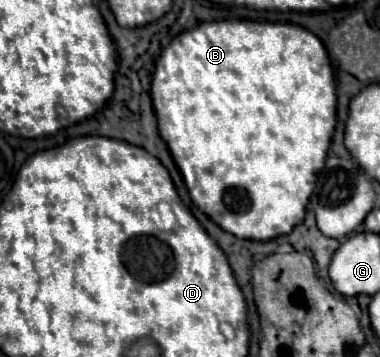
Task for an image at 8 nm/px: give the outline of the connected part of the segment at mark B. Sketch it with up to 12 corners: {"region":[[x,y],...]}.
{"region":[[205,21],[151,101],[193,203],[303,221],[337,122],[301,25]]}

